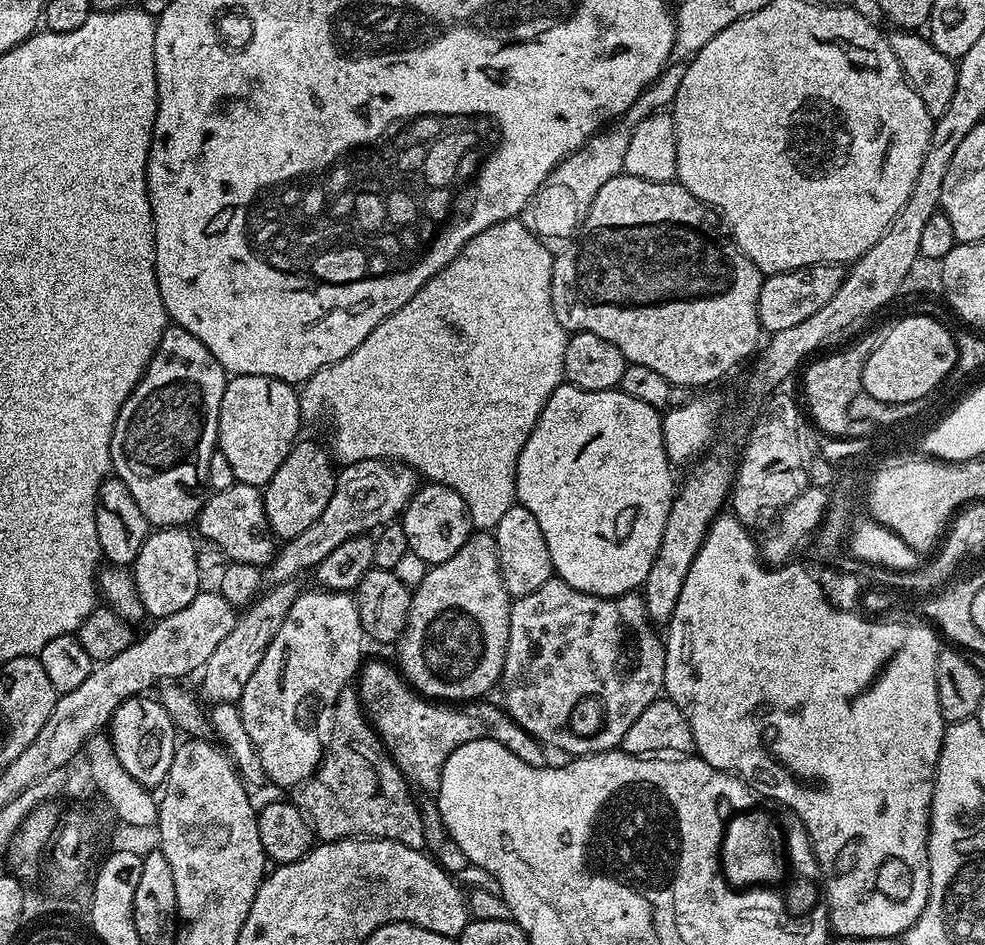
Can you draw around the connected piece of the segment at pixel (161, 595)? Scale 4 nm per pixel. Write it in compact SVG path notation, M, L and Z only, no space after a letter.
M184 526L156 528L149 531L146 542L142 542L142 550L138 550L131 573L136 579L138 598L149 617L178 614L178 610L190 606L190 602L194 602L196 595L202 591L200 560L196 557L196 544L188 531Z

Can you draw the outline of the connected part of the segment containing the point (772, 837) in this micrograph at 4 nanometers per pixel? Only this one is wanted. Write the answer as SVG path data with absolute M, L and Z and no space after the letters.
M749 809L730 816L725 823L720 843L720 864L725 880L737 890L770 886L786 872L786 851L784 838L769 814Z

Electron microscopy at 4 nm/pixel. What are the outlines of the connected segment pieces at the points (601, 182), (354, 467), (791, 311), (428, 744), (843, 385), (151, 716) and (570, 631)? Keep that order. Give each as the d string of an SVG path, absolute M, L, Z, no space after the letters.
M620 118L591 136L577 152L571 152L538 186L532 199L525 205L522 219L530 231L545 242L568 242L577 235L598 190L610 182L610 178L624 172L626 150L630 147L633 125Z
M363 460L344 464L336 477L334 494L330 494L330 502L326 502L326 510L318 514L314 526L302 530L302 534L287 541L277 551L272 563L267 565L267 579L269 576L273 585L296 580L299 572L304 572L307 568L308 571L315 569L322 558L334 550L334 546L346 542L351 536L379 530L385 524L393 523L412 501L417 487L418 473L409 464L402 464L398 460Z
M812 264L809 268L795 268L792 272L771 273L761 283L758 294L757 312L761 329L768 334L790 330L790 326L798 326L798 322L822 310L822 306L838 294L838 286L842 286L845 273L839 264Z
M372 660L369 664L367 661L367 663L361 667L358 673L358 695L360 697L360 704L364 708L364 715L368 717L368 723L371 724L372 727L375 728L377 734L380 735L380 740L384 744L384 749L392 755L392 761L400 767L400 771L404 773L405 777L407 777L417 789L419 789L418 787L429 788L429 790L435 789L440 783L440 771L446 762L446 758L450 758L450 754L454 754L454 750L458 750L456 742L458 742L458 738L462 738L462 736L454 736L454 706L448 702L437 702L431 698L421 696L420 693L404 679L399 667L392 665L391 668L384 660Z
M875 335L873 337L864 336L861 340L854 341L849 348L842 349L841 352L832 352L829 356L821 355L816 358L821 358L821 360L813 359L807 365L809 368L803 369L805 372L802 404L811 423L825 436L838 438L844 433L844 392L855 392L857 395L861 392L864 382L864 367L877 343Z
M148 694L131 696L117 706L110 721L110 739L122 770L126 770L126 774L130 774L139 787L156 790L163 785L166 774L170 774L170 762L174 762L178 733L159 699L152 697L151 700L150 697Z
M553 578L542 582L538 590L525 596L517 596L512 600L510 610L510 638L506 646L506 658L504 659L504 675L502 677L502 689L504 688L504 708L513 721L515 727L526 730L541 744L559 746L570 752L573 758L578 756L592 756L595 752L611 752L619 749L626 738L626 730L634 726L634 718L650 706L650 702L661 699L664 692L664 675L666 674L666 654L664 653L664 640L656 632L652 619L644 605L643 595L636 592L627 592L625 596L595 596L586 594L582 590L574 590L564 580Z

